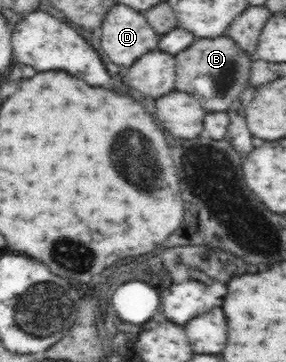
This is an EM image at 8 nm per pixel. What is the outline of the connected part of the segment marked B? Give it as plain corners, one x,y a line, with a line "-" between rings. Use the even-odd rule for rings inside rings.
229,37
197,39
191,47
177,53
175,59
177,59
177,89
185,93
193,93
193,91
199,93
197,97
206,112
227,111
229,105
243,93
243,89
249,87
251,59
-
199,89
205,89
205,91
199,91

